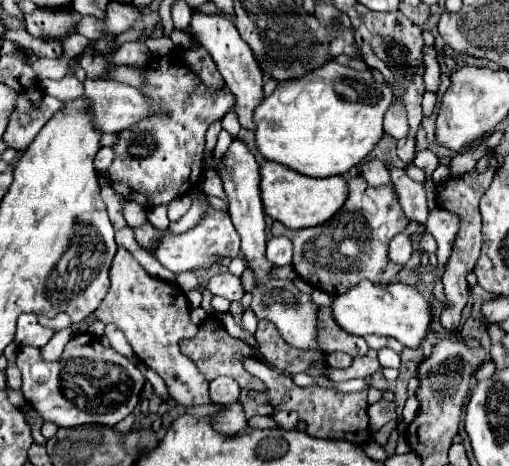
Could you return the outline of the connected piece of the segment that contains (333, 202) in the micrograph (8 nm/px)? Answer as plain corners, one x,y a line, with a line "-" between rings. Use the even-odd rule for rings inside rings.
265,160
259,166
259,174
261,174
261,200
263,200
265,214
293,230
327,222
335,214
335,210
343,206
347,198
343,176
331,176
325,180
309,178
273,160

